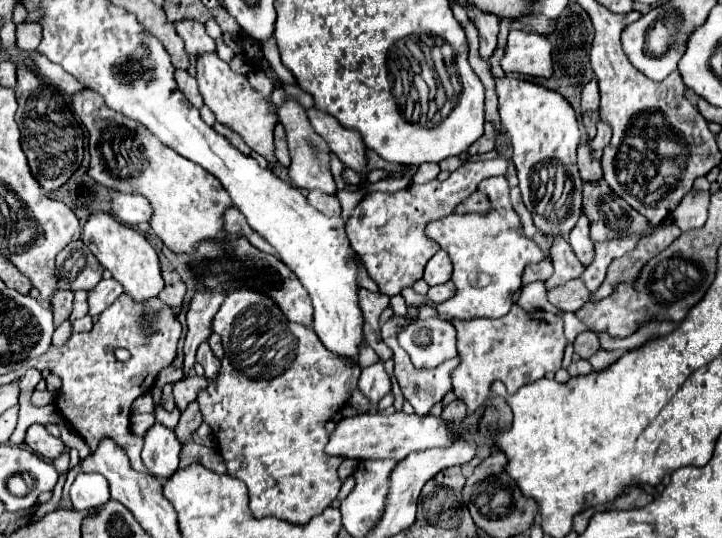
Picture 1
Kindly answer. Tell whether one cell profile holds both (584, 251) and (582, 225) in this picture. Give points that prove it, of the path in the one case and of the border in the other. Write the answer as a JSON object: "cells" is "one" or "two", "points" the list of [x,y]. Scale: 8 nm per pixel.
{"cells":"one","points":[[580,238]]}

